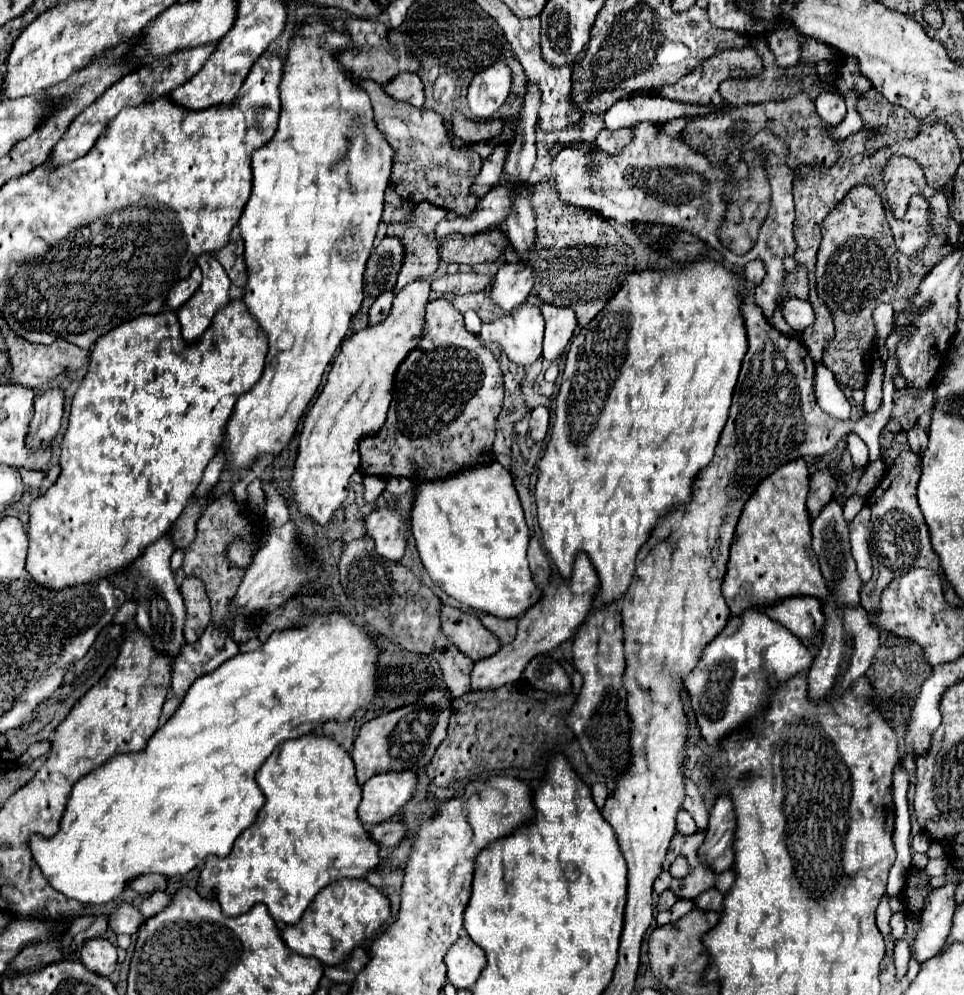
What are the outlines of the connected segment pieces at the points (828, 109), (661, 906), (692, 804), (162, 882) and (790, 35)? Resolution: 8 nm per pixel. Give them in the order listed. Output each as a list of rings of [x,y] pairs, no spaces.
[[[826,89],[816,97],[816,113],[828,123],[828,125],[838,125],[844,115],[846,115],[846,103],[840,91],[836,89]]]
[[[666,889],[664,893],[658,895],[658,905],[656,905],[656,909],[658,909],[658,911],[668,911],[668,909],[676,903],[676,899],[678,899],[678,897],[672,893],[672,889]]]
[[[688,779],[686,781],[686,799],[684,799],[684,805],[682,805],[686,811],[690,811],[690,815],[694,817],[698,829],[706,829],[708,827],[708,809],[704,807],[704,799],[702,795],[698,793],[698,787]]]
[[[148,873],[144,877],[136,877],[128,883],[128,889],[144,895],[144,893],[152,893],[156,889],[166,889],[168,887],[168,881],[164,875],[154,875],[154,873]]]
[[[776,27],[768,35],[768,47],[774,53],[776,65],[790,67],[802,63],[802,35],[794,27]]]

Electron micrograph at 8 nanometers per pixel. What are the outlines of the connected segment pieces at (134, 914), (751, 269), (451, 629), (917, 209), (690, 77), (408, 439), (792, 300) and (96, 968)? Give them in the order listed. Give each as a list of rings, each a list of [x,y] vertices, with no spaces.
[[[122,903],[118,907],[118,913],[110,926],[118,935],[134,935],[142,923],[144,923],[144,917],[142,917],[140,909],[134,907],[134,905],[130,905],[130,903]]]
[[[750,261],[746,267],[744,267],[744,277],[746,277],[746,281],[750,283],[750,285],[754,285],[754,287],[758,287],[760,283],[762,283],[762,279],[764,279],[764,275],[766,275],[766,271],[764,271],[764,265],[762,265],[762,261]]]
[[[444,605],[440,609],[440,625],[448,641],[454,643],[472,661],[490,657],[502,647],[500,639],[492,631],[484,629],[478,617],[464,613],[462,609]]]
[[[914,197],[908,205],[908,213],[900,221],[888,211],[888,223],[898,251],[914,257],[924,249],[924,245],[928,245],[932,233],[932,211],[928,199]]]
[[[752,47],[728,49],[702,61],[692,73],[684,75],[680,83],[664,85],[664,89],[660,89],[660,97],[692,105],[710,105],[712,93],[718,91],[718,85],[726,77],[742,69],[742,61],[756,61],[756,73],[762,71],[762,59]]]
[[[438,297],[426,305],[426,323],[420,345],[408,353],[396,371],[394,399],[388,409],[386,423],[376,435],[364,437],[360,441],[360,467],[362,475],[376,475],[382,479],[388,477],[408,477],[414,483],[444,479],[460,469],[470,465],[486,465],[494,461],[494,423],[502,409],[504,399],[504,381],[502,371],[488,347],[482,341],[468,333],[464,327],[464,317],[454,309],[454,305]]]
[[[784,297],[782,299],[782,317],[786,319],[786,323],[792,329],[804,331],[808,325],[814,323],[816,313],[814,313],[810,301],[804,301],[798,297]]]
[[[92,937],[92,939],[88,939],[82,945],[80,959],[82,959],[82,963],[90,971],[108,977],[116,969],[118,951],[116,951],[116,947],[108,939],[104,939],[104,937]]]

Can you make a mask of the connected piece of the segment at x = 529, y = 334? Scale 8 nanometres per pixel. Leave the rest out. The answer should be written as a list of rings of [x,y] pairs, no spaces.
[[[522,305],[510,315],[488,323],[486,337],[500,345],[512,363],[530,367],[542,357],[544,321],[538,307]]]

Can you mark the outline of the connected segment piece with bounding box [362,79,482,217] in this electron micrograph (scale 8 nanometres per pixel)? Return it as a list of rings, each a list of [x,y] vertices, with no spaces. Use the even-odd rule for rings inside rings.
[[[364,79],[362,89],[370,95],[374,107],[374,123],[378,131],[396,151],[390,179],[396,191],[416,203],[430,201],[458,213],[460,217],[468,217],[478,203],[478,197],[470,193],[470,185],[480,171],[482,159],[478,155],[466,155],[452,149],[446,135],[444,119],[438,113],[418,109],[408,103],[394,103],[394,99],[384,93],[382,85],[372,79]]]

